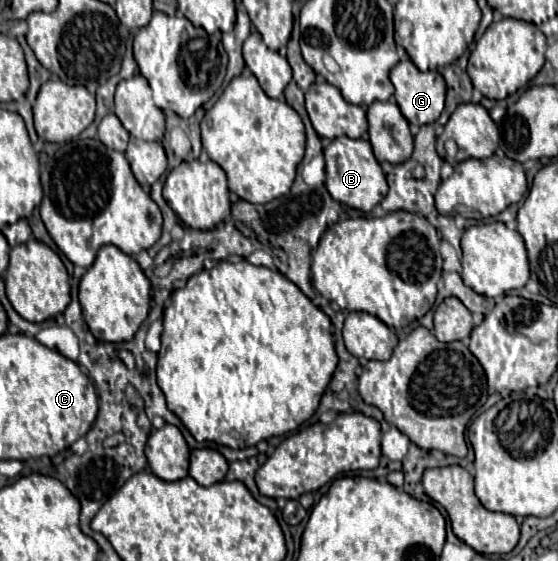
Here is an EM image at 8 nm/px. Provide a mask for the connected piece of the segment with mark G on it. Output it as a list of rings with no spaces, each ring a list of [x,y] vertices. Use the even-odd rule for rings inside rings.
[[[403,58],[391,70],[391,82],[395,86],[395,100],[401,114],[409,124],[431,124],[435,122],[445,106],[445,80],[439,72],[421,72],[417,66]]]

